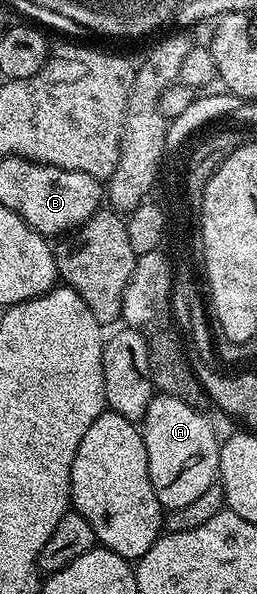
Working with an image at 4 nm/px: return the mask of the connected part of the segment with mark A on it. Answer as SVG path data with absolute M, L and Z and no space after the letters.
M156 394L149 402L149 410L145 410L141 421L141 431L145 450L149 458L149 478L153 482L153 494L157 494L157 502L160 509L170 510L189 506L189 502L205 490L209 490L211 484L216 483L219 475L219 445L220 437L215 437L215 428L211 420L206 416L206 411L192 406L189 402L181 402L181 398Z

